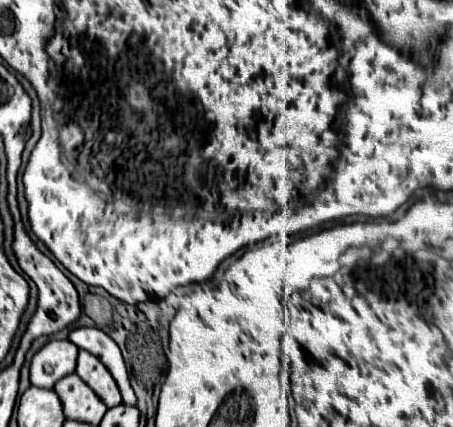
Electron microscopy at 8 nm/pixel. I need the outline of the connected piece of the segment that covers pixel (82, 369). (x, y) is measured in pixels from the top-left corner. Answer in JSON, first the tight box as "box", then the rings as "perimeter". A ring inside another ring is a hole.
{"box":[76,349,122,407],"perimeter":[[[82,349],[78,355],[76,373],[96,391],[96,395],[100,395],[100,399],[108,407],[116,407],[122,403],[122,395],[120,395],[120,389],[116,387],[116,381],[112,379],[112,375],[104,367],[104,363],[100,363],[100,359],[96,359],[96,355]]]}

